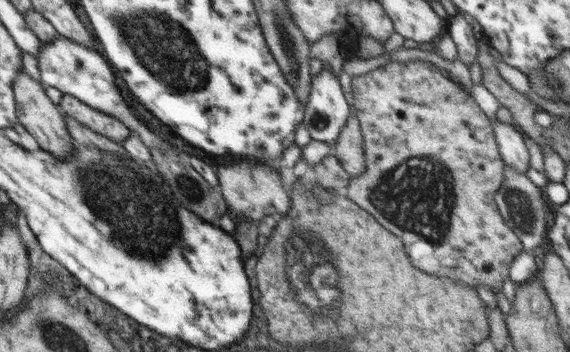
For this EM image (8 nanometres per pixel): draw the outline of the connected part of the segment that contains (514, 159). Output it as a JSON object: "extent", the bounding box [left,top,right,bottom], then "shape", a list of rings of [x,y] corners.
{"extent":[492,118,531,174],"shape":[[[497,118],[496,124],[492,123],[492,125],[498,149],[505,165],[526,174],[531,163],[529,162],[529,151],[523,138],[524,133],[519,128],[514,128]]]}

